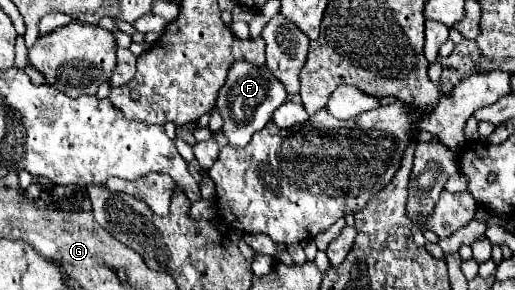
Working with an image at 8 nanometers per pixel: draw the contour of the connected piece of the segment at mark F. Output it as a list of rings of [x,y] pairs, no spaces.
[[[233,64],[229,76],[219,90],[217,110],[223,118],[221,134],[227,138],[229,146],[241,148],[251,142],[251,136],[259,132],[273,116],[273,112],[287,100],[287,92],[277,78],[269,72],[269,68],[257,68],[253,64]]]

